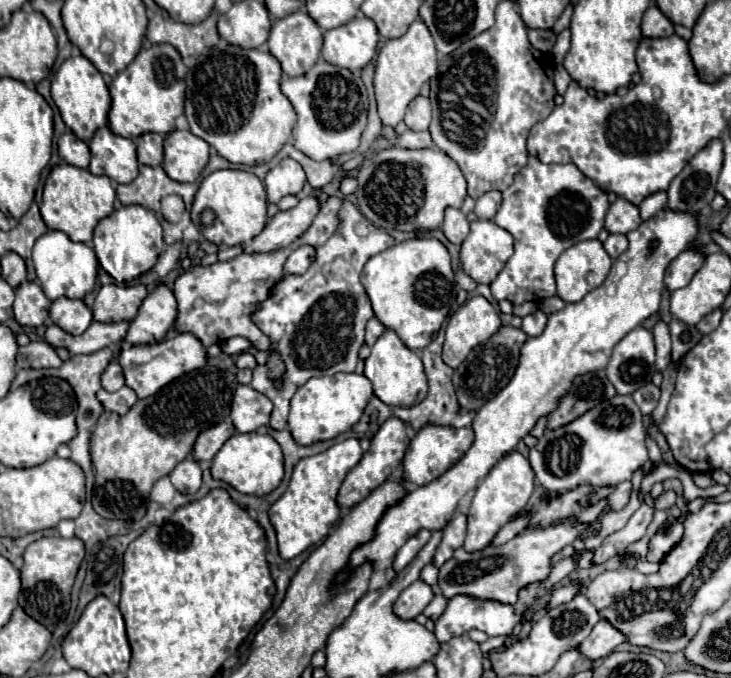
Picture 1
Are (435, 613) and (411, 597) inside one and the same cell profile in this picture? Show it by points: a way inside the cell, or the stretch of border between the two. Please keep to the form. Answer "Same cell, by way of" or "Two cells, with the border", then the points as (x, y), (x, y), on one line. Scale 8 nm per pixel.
Two cells, with the border (423, 614), (423, 611), (426, 609), (426, 606), (428, 606), (428, 604), (430, 604), (430, 602), (434, 599), (436, 591)

